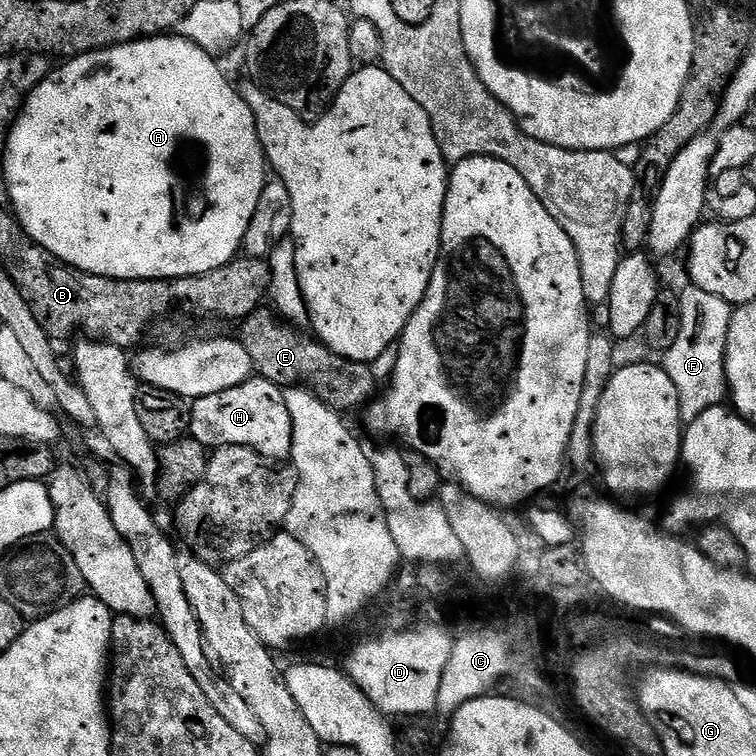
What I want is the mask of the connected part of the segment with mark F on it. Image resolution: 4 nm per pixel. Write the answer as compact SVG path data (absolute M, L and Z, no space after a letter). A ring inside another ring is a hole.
M688 286L685 292L679 293L679 297L682 326L674 346L670 346L668 351L663 353L662 367L666 370L666 374L670 374L670 382L674 382L678 392L680 419L685 425L690 425L694 422L694 418L698 418L706 410L719 408L725 403L728 378L724 371L724 358L728 350L728 331L734 308L722 298L714 298L714 294L706 294L706 290L695 286Z

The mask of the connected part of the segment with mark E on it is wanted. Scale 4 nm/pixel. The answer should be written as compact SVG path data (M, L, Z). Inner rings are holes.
M261 306L254 310L254 314L247 316L239 325L238 339L242 346L246 346L246 354L250 354L255 375L262 380L269 380L272 384L279 384L287 390L297 386L310 389L318 399L326 402L336 412L349 414L355 408L363 409L377 395L378 381L374 378L371 364L359 364L350 358L342 358L334 354L324 344L317 342L311 335L303 336L303 331L289 326L276 315L271 307Z

